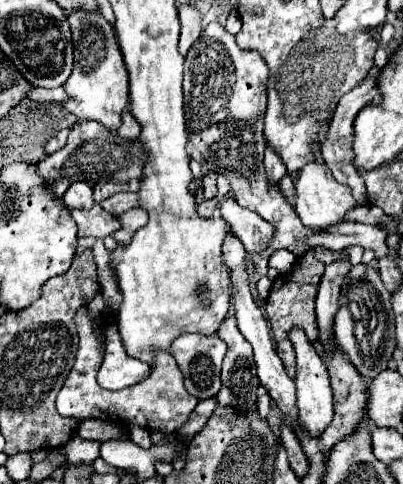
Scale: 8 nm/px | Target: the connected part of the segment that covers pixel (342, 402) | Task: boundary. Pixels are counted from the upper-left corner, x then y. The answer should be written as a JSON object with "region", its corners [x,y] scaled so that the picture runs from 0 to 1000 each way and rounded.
{"region":[[[834,721],[829,729],[814,733],[814,771],[824,779],[824,812],[829,812],[829,866],[824,874],[809,882],[809,890],[794,899],[799,911],[799,928],[804,936],[814,936],[829,915],[859,907],[859,899],[873,899],[888,886],[888,874],[898,870],[898,857],[908,857],[908,808],[913,808],[913,791],[898,775],[888,775],[888,767],[849,738],[849,725]]]}

